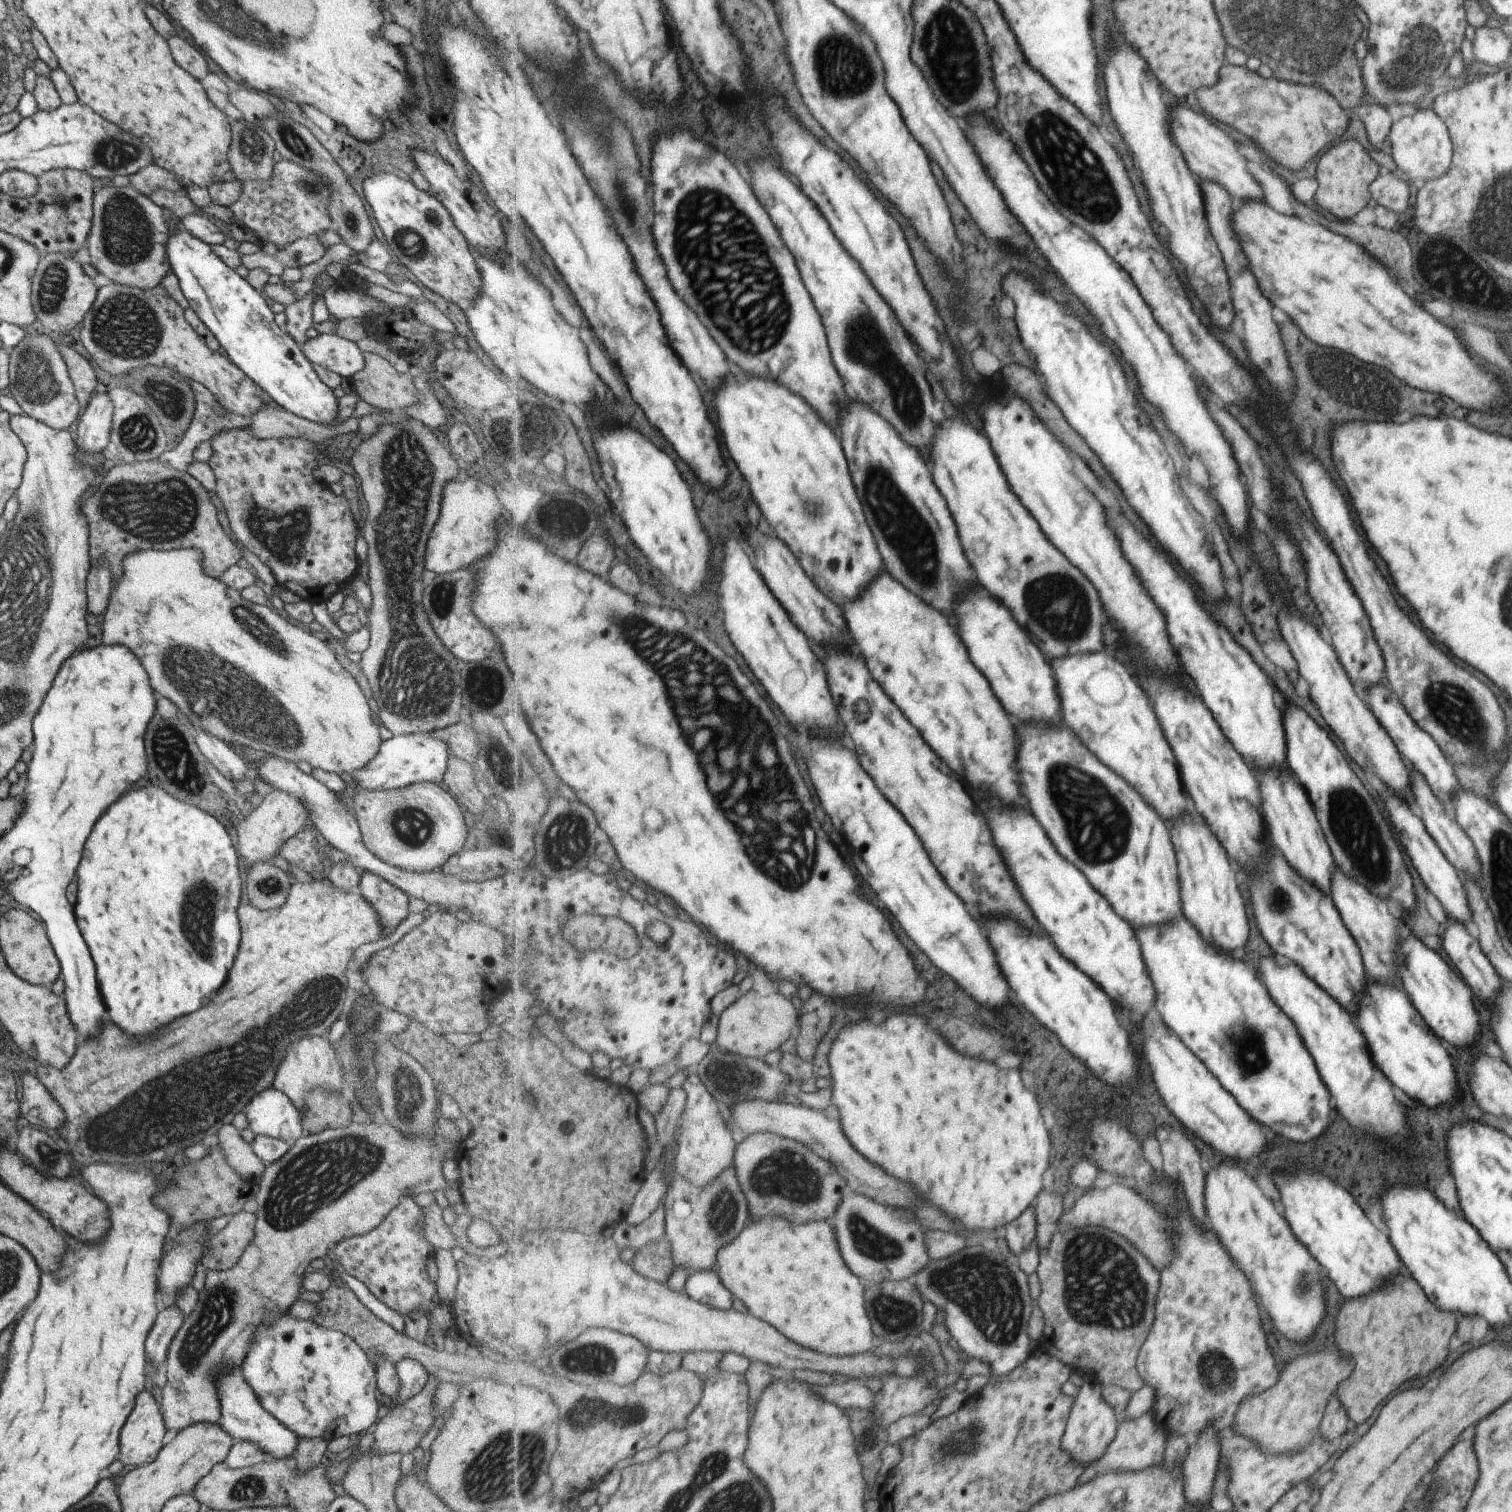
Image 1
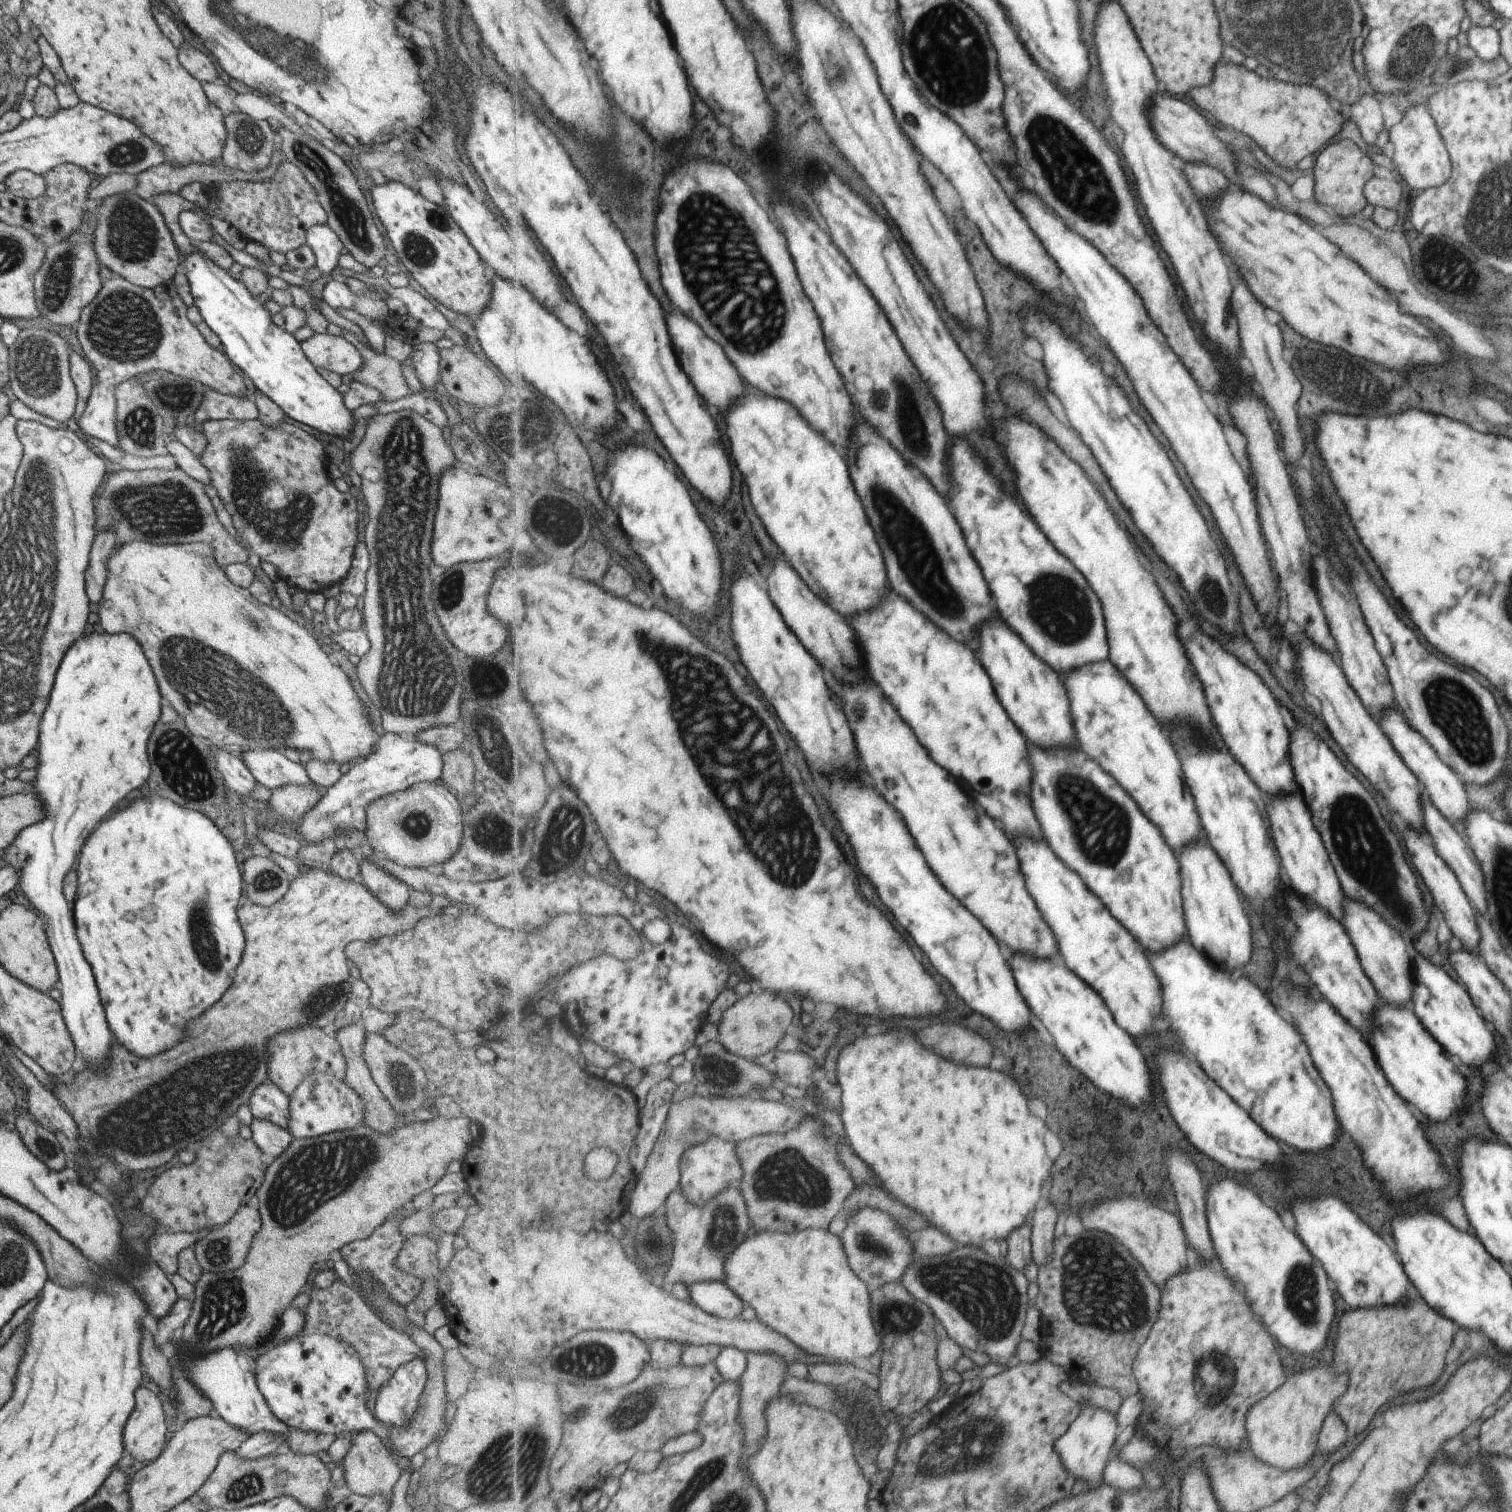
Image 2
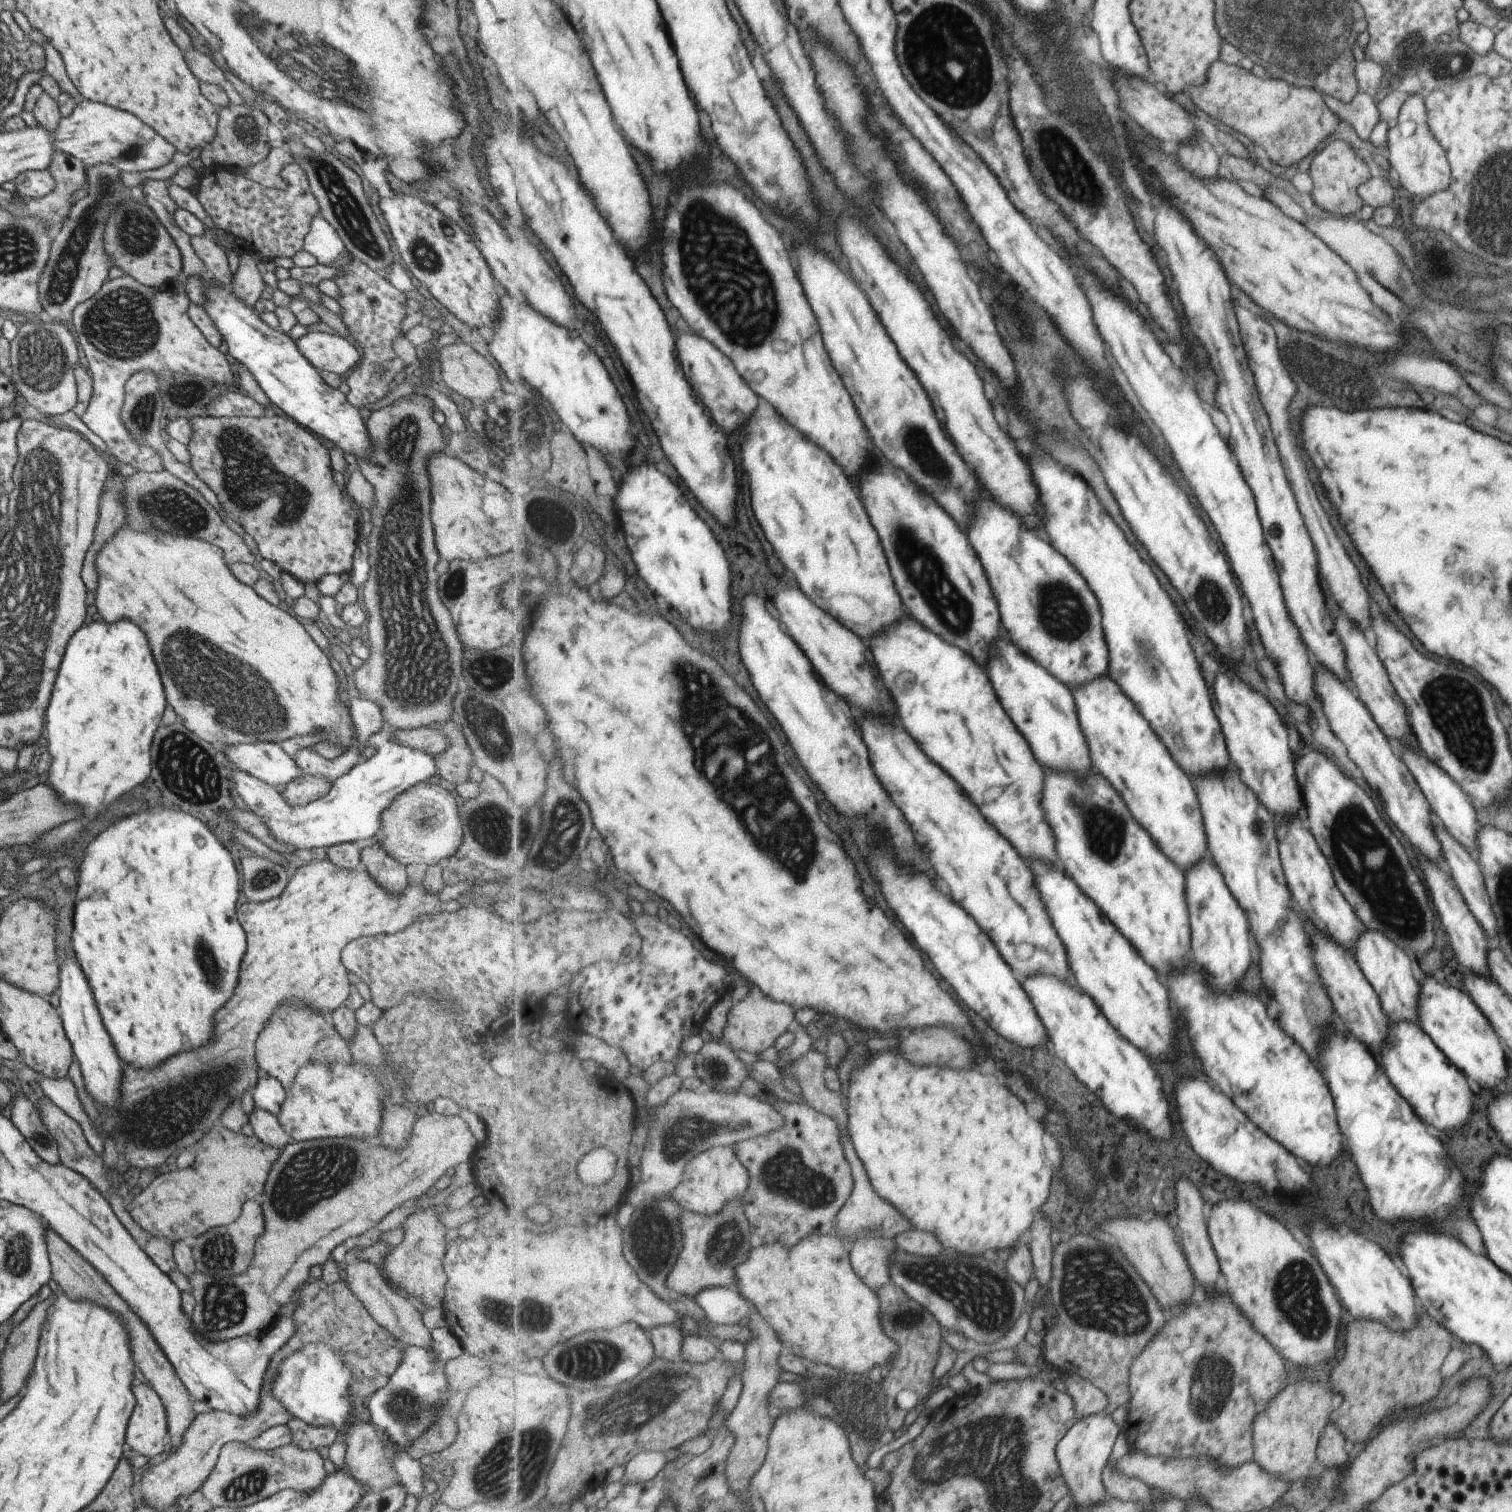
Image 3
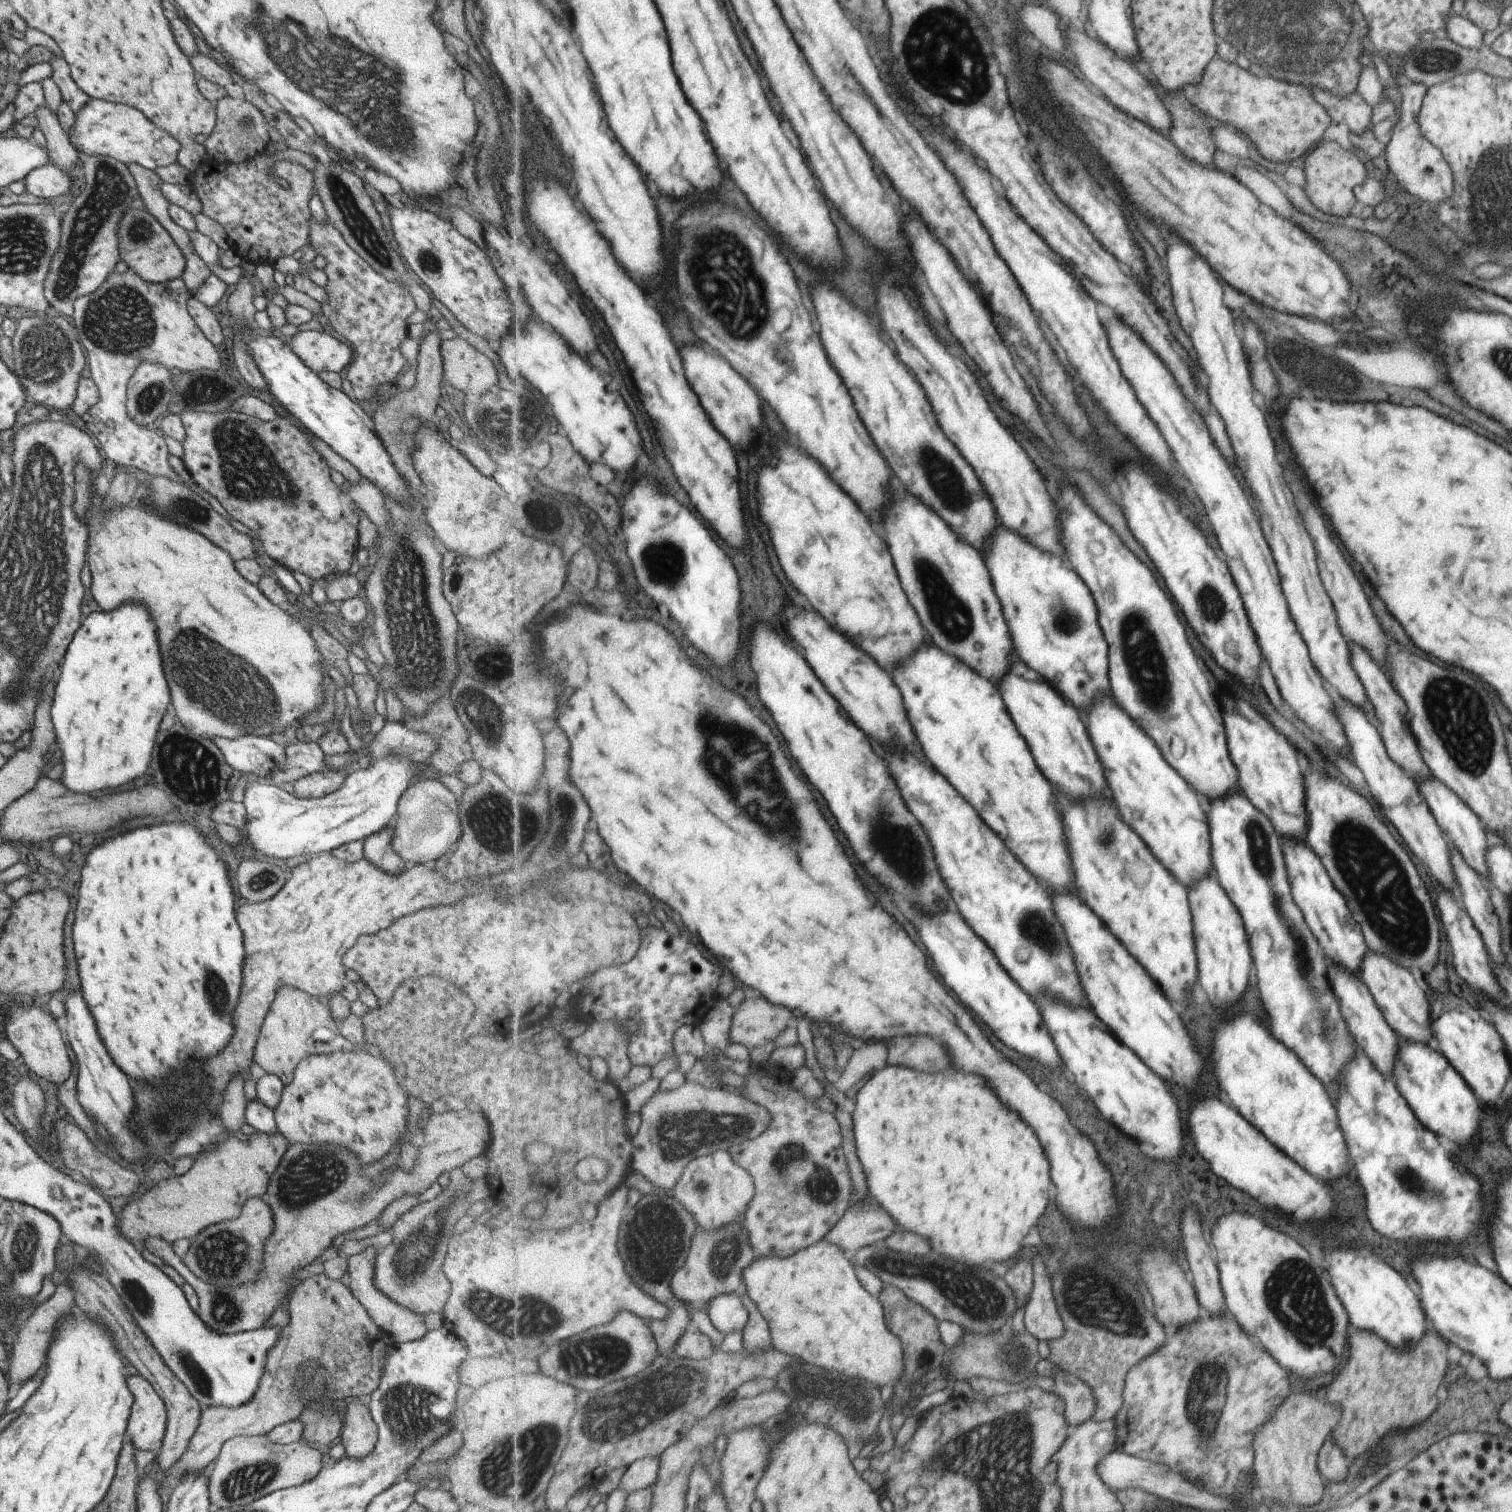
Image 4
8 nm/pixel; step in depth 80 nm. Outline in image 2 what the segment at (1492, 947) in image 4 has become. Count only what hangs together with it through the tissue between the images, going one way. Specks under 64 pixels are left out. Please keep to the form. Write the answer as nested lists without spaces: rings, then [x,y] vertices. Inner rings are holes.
[[[1425,796],[1422,797],[1422,815],[1427,839],[1432,843],[1436,855],[1443,860],[1443,862],[1449,867],[1449,870],[1455,875],[1455,878],[1460,884],[1461,890],[1465,893],[1467,900],[1470,902],[1471,908],[1474,912],[1478,913],[1476,917],[1479,915],[1487,917],[1488,910],[1485,900],[1486,892],[1483,873],[1480,869],[1479,861],[1472,853],[1466,839],[1461,838],[1462,834],[1459,834],[1459,832],[1453,828],[1452,824],[1449,824],[1449,821],[1446,821],[1444,816],[1439,814],[1439,811]]]

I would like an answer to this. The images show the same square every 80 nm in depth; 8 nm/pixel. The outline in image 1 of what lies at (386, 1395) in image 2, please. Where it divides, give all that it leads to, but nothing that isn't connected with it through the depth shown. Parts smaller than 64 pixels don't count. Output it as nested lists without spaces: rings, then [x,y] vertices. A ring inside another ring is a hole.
[[[401,1358],[401,1360],[397,1360],[395,1372],[397,1372],[399,1390],[397,1390],[395,1402],[381,1399],[382,1411],[388,1411],[391,1407],[397,1406],[397,1404],[403,1404],[407,1398],[411,1398],[419,1393],[427,1382],[428,1372],[415,1358]]]

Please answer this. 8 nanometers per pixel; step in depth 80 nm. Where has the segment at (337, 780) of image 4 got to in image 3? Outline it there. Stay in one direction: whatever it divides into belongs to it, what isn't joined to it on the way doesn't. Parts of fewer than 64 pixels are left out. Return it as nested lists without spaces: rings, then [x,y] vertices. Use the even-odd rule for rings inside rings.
[[[299,775],[286,784],[281,794],[290,805],[304,805],[327,794],[331,785],[332,782],[324,776]]]

